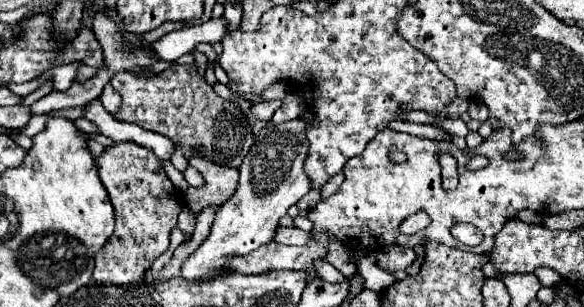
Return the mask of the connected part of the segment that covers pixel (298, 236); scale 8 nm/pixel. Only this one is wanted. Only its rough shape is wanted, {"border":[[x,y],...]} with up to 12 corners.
{"border":[[281,227],[275,241],[283,245],[309,245],[313,237],[297,227]]}

